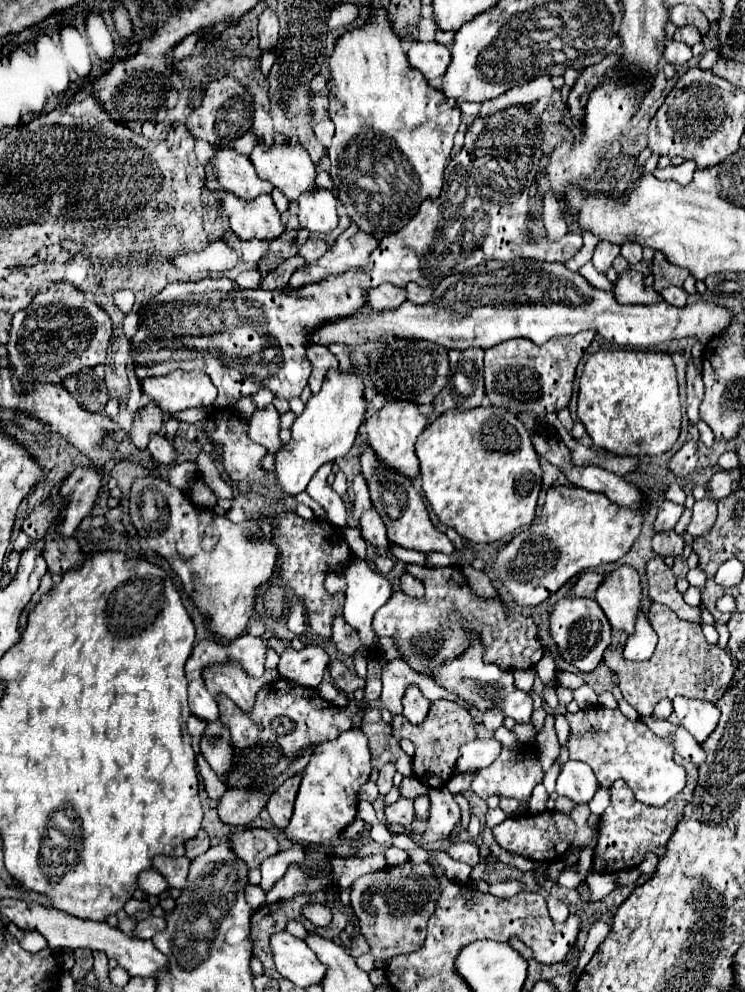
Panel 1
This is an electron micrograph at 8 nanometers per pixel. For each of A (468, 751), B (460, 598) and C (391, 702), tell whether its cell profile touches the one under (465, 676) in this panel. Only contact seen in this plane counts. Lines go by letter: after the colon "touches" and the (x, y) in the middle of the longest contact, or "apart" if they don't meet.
A: apart
B: touches (468, 645)
C: touches (449, 691)

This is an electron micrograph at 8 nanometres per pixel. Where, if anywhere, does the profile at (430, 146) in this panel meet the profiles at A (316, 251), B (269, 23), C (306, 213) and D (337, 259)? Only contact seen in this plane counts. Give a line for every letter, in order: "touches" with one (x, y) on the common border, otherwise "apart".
A: apart
B: apart
C: touches (336, 194)
D: touches (364, 231)

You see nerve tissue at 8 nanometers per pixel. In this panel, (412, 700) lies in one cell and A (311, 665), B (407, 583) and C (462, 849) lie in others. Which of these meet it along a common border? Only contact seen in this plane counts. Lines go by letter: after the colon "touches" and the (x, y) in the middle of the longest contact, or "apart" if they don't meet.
A: apart
B: apart
C: apart

